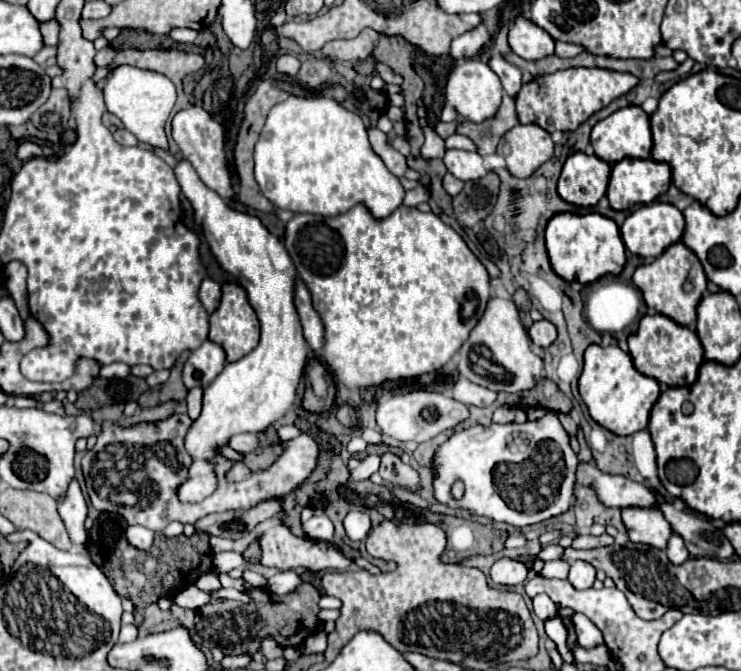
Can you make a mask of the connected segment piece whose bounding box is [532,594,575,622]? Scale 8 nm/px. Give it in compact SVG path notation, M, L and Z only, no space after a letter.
M546 594L534 596L532 602L534 602L534 614L536 614L542 622L552 620L552 618L556 618L556 616L561 616L562 618L571 617L575 613L570 608L558 608Z

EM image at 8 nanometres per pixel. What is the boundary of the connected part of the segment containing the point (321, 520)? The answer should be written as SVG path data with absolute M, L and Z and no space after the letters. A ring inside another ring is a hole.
M314 516L308 522L302 522L302 530L304 530L304 534L308 538L314 538L314 540L330 540L328 536L332 536L334 526L332 526L332 520L328 516Z

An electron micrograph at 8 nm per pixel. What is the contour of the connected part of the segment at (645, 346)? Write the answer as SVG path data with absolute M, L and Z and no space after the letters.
M662 314L644 316L638 324L638 330L628 338L628 346L630 346L630 356L634 360L636 370L666 386L676 386L676 388L692 386L704 362L704 350L696 332L676 324L674 320Z

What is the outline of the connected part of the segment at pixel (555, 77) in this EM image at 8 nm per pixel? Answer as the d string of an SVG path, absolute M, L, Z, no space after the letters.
M570 68L560 70L558 74L546 74L522 86L522 94L518 94L516 102L518 120L522 124L538 124L546 132L574 132L594 112L602 110L612 100L628 94L636 84L638 78L634 78L632 74L618 74L594 68Z

